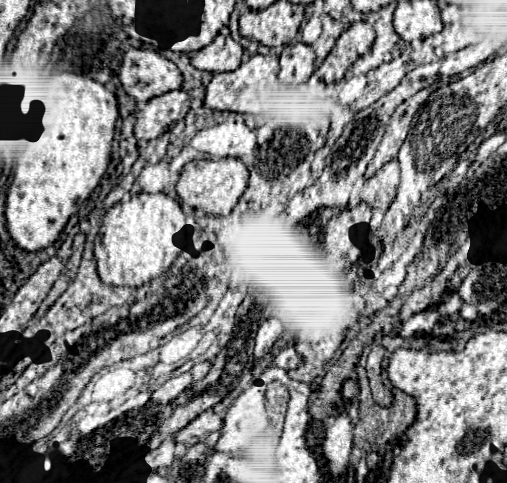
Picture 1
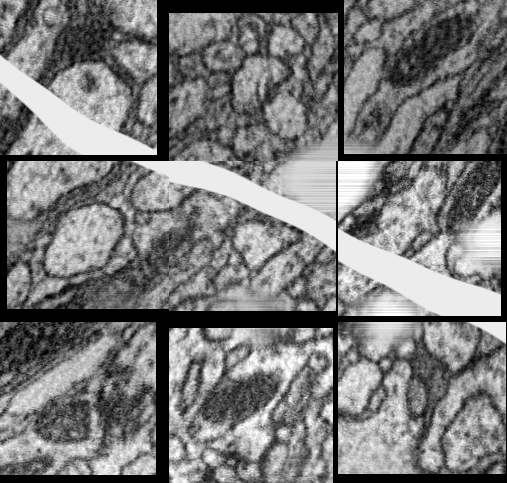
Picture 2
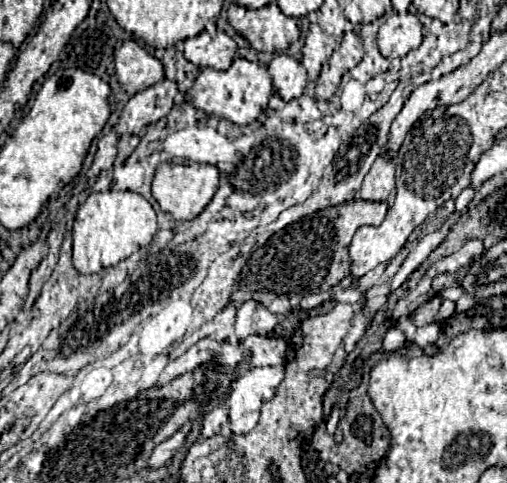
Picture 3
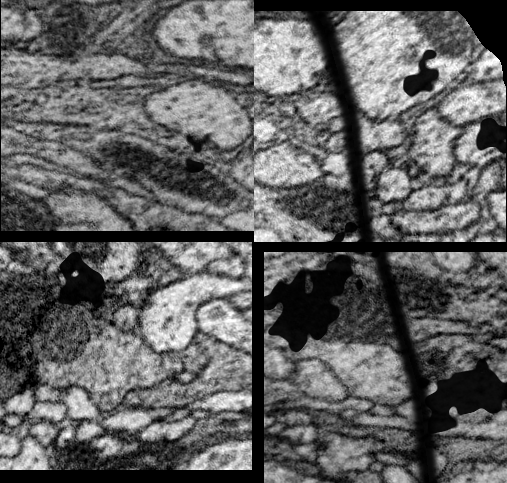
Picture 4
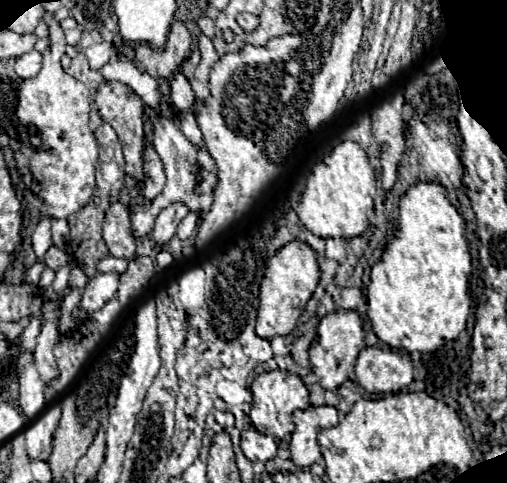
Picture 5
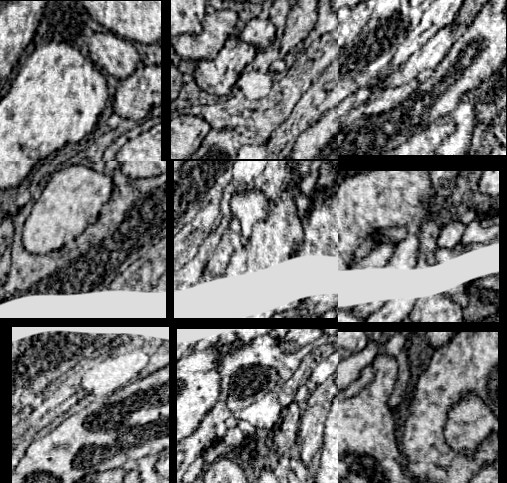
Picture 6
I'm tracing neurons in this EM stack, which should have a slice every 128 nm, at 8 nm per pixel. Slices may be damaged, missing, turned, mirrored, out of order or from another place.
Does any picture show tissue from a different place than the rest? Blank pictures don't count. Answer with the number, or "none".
none

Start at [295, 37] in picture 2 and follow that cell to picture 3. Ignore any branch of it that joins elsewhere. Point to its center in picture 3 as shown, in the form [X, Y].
[288, 74]

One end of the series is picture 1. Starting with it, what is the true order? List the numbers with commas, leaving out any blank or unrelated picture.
1, 3, 4, 5, 6, 2

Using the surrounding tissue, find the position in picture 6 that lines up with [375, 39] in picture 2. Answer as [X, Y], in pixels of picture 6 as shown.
[337, 32]

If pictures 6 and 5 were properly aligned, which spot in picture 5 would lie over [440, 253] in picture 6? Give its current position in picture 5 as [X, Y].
[18, 334]

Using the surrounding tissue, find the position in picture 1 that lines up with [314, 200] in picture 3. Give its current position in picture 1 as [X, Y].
[319, 186]

